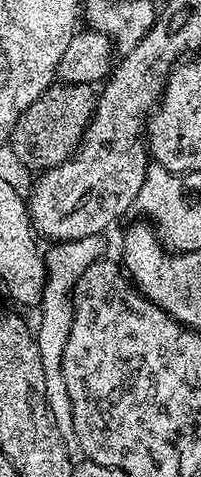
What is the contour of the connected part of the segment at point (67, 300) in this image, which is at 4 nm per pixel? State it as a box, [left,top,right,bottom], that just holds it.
[35,234,108,427]

